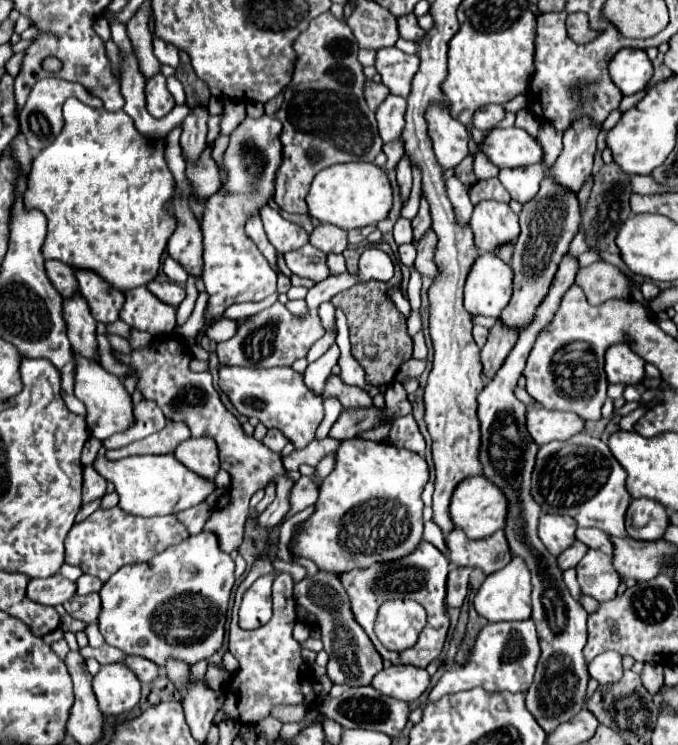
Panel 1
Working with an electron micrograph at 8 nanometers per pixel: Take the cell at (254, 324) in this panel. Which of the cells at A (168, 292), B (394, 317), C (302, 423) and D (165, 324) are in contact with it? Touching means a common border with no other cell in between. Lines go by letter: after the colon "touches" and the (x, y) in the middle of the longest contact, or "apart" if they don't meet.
A: apart
B: touches (347, 288)
C: touches (255, 366)
D: apart

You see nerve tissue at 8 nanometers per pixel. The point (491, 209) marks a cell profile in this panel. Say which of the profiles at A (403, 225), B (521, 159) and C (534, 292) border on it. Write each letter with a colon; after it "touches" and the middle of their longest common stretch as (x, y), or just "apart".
A: apart
B: apart
C: touches (519, 228)

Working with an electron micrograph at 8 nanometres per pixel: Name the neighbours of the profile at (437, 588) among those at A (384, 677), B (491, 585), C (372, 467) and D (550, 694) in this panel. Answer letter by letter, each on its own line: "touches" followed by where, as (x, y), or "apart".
A: touches (409, 664)
B: apart
C: touches (382, 562)
D: apart

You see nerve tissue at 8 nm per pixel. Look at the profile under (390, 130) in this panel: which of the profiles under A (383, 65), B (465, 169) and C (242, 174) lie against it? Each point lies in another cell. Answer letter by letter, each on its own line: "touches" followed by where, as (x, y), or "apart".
A: touches (398, 96)
B: apart
C: apart

